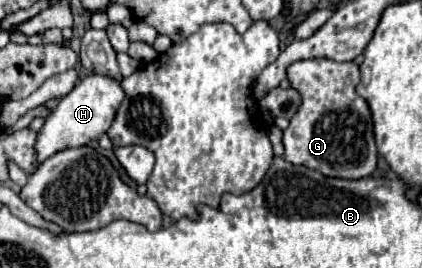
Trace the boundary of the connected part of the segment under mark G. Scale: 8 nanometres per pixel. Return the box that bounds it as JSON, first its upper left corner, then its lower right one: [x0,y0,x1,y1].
[283,59,377,179]

